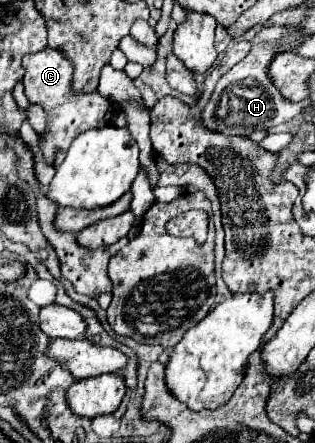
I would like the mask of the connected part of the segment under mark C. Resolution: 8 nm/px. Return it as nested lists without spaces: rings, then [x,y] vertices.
[[[47,47],[39,53],[33,55],[25,55],[23,59],[23,67],[25,67],[25,77],[23,77],[23,85],[25,85],[25,95],[31,103],[43,105],[43,109],[49,115],[49,133],[39,137],[39,145],[43,149],[43,155],[47,159],[47,163],[53,163],[53,155],[59,149],[67,149],[69,143],[73,143],[73,139],[81,133],[81,131],[89,131],[89,129],[97,129],[97,127],[105,127],[113,121],[113,105],[111,101],[103,99],[97,91],[93,93],[75,93],[71,89],[71,77],[73,77],[73,63],[65,59],[63,53]]]

